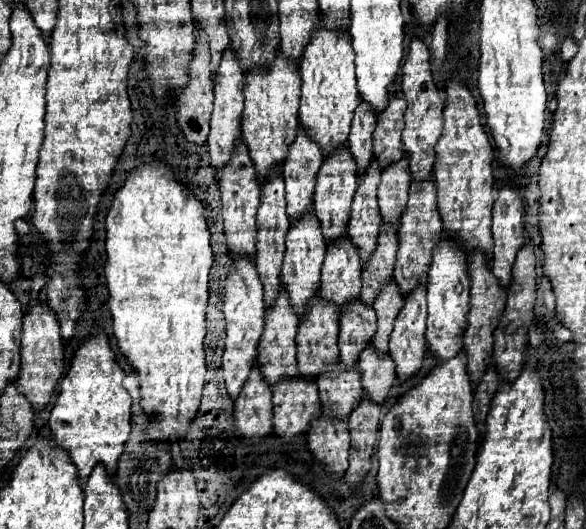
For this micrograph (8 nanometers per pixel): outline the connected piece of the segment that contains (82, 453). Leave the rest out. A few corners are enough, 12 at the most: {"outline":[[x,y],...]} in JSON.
{"outline":[[104,332],[76,348],[50,414],[84,484],[114,474],[132,398]]}

